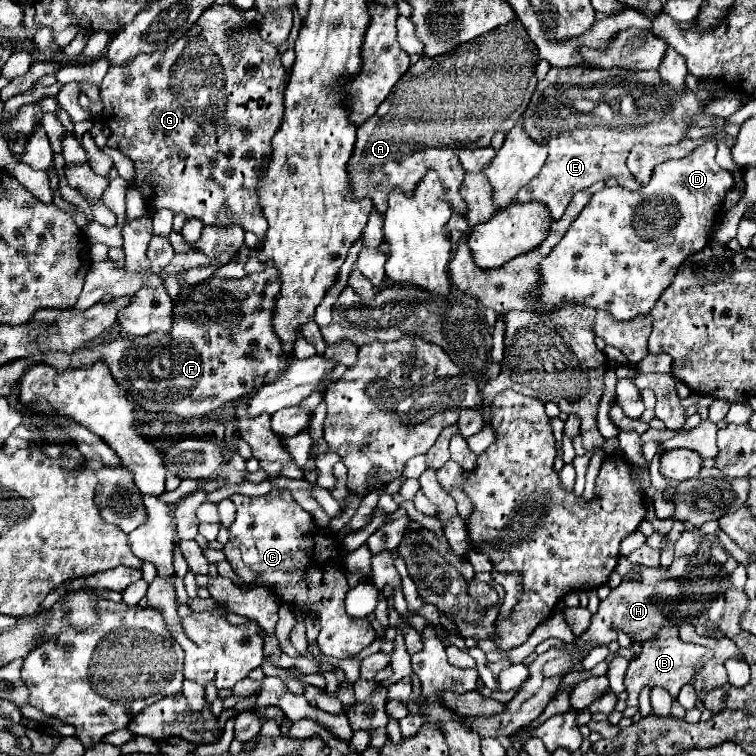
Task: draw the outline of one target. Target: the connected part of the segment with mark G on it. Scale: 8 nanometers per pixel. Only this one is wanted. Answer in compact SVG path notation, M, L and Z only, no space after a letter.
M214 5L210 7L188 33L184 33L172 47L166 51L156 51L156 53L140 53L136 55L126 67L110 67L102 85L100 85L100 99L104 105L104 117L110 127L110 137L108 137L108 147L118 149L126 157L134 161L134 181L132 185L142 193L142 199L146 203L148 211L160 211L160 209L170 209L174 213L184 213L188 219L196 217L204 225L242 225L244 231L252 231L262 239L266 235L266 217L262 213L262 207L258 205L258 185L262 181L262 169L270 163L270 141L276 129L280 127L282 115L284 115L284 79L286 71L280 61L280 53L274 45L266 43L260 39L258 29L252 21L246 21L242 11L238 11L232 5Z

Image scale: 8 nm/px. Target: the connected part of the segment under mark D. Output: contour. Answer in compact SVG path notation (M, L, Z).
M706 135L704 143L690 155L658 165L650 177L650 183L638 191L604 187L602 191L594 193L592 201L582 209L562 241L552 249L548 257L542 259L542 295L556 307L562 303L600 307L604 311L610 311L618 321L648 315L662 291L672 283L678 265L710 241L714 221L722 211L724 195L734 187L734 173L722 169L714 161L714 155L716 141L712 135Z

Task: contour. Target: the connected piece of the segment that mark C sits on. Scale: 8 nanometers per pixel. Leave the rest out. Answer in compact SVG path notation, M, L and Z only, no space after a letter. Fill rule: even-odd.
M272 489L262 497L246 497L236 493L230 499L236 505L236 521L230 525L230 541L222 551L232 569L246 583L260 577L264 585L272 587L280 601L296 603L300 613L306 613L306 617L316 617L320 621L318 647L324 655L346 659L368 647L374 641L370 621L348 617L344 611L348 583L346 575L338 573L344 569L338 539L332 537L328 529L314 525L312 515L292 499L290 491Z

